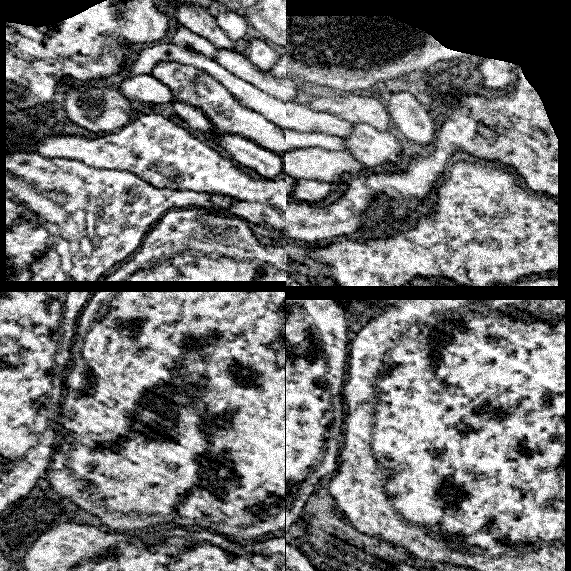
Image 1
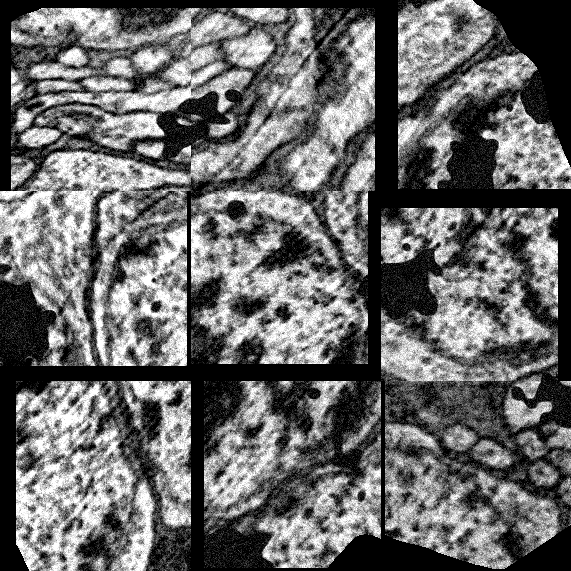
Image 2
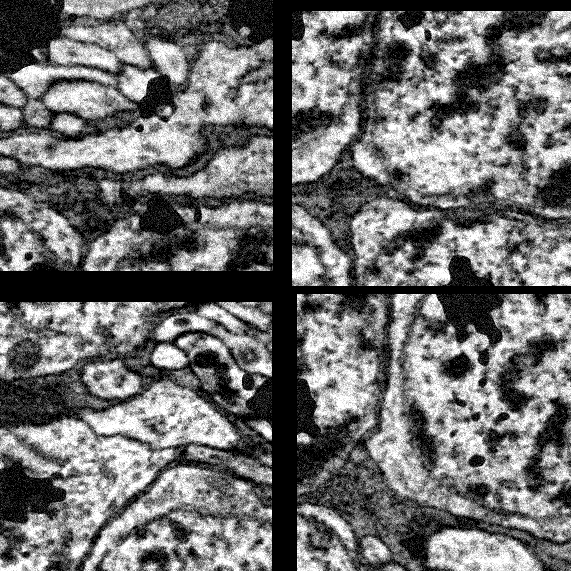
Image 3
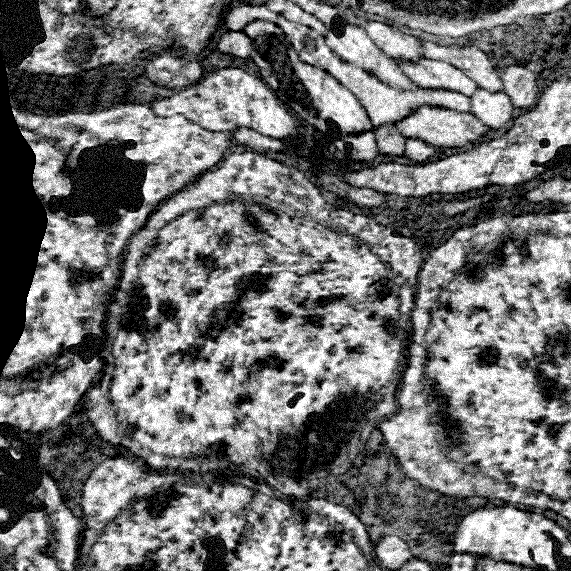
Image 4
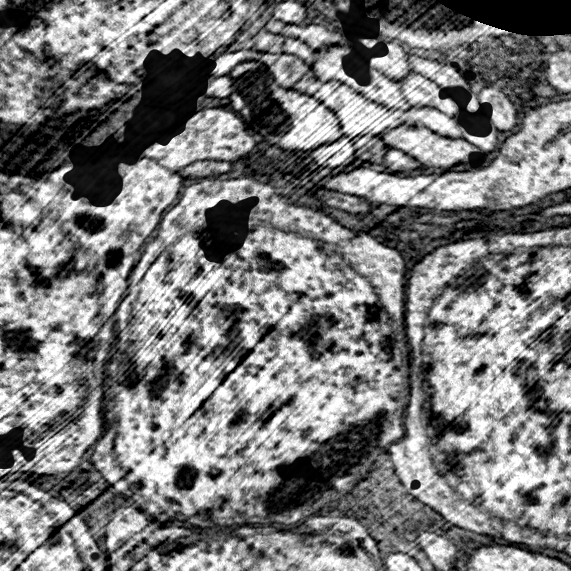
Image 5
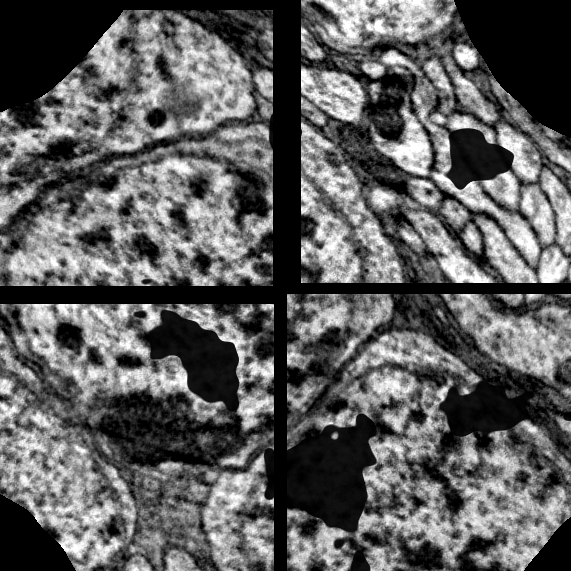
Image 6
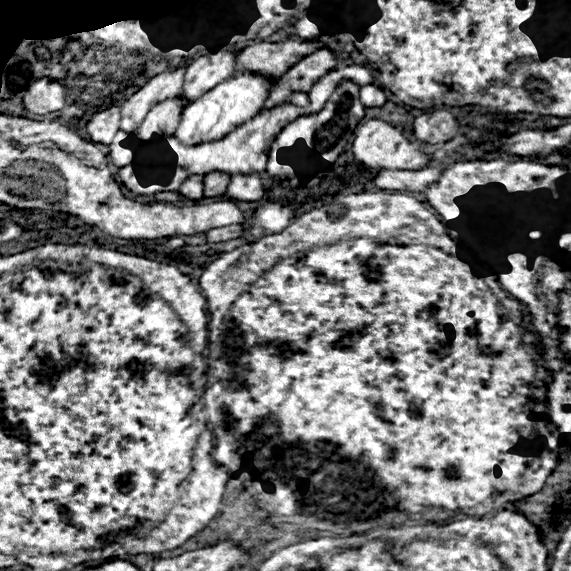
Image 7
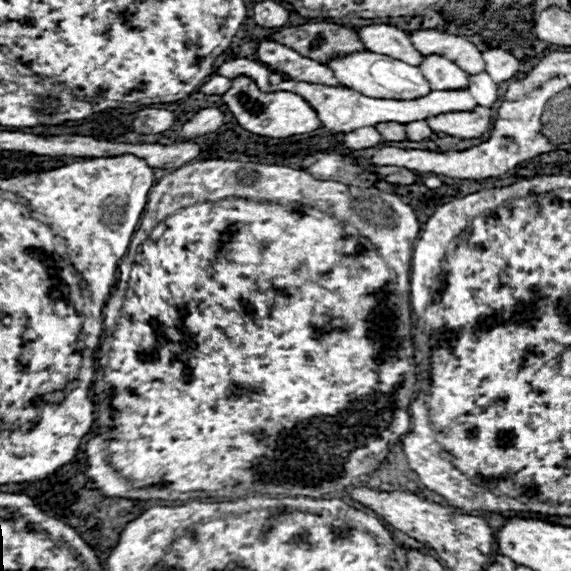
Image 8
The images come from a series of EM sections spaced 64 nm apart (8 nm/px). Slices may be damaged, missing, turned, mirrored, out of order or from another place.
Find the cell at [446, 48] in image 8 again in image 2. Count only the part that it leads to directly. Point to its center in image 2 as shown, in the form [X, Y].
[216, 27]

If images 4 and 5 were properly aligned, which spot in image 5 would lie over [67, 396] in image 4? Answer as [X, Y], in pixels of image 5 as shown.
[75, 450]

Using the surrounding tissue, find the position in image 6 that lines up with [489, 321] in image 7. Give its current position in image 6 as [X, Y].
[118, 187]

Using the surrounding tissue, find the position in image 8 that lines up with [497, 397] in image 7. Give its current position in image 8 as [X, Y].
[150, 397]

